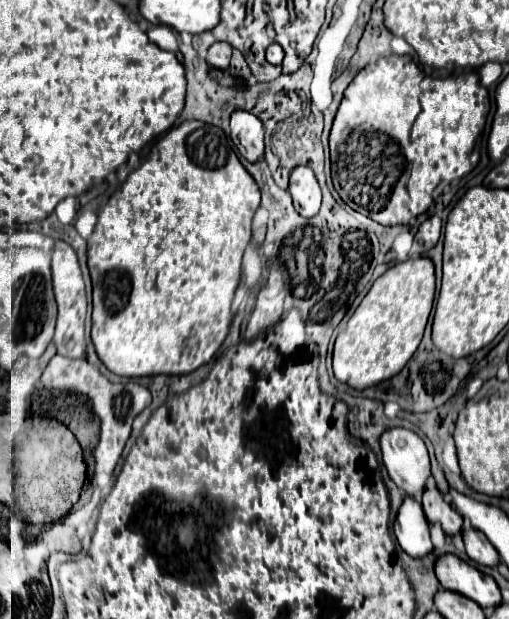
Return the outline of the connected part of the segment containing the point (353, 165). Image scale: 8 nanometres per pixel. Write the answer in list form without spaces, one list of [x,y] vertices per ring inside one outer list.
[[[389,56],[389,58],[379,58],[377,62],[369,64],[367,68],[363,68],[353,82],[347,86],[343,102],[337,110],[337,116],[333,120],[333,128],[329,134],[329,148],[331,148],[331,174],[333,174],[333,186],[337,190],[337,194],[343,198],[343,202],[347,202],[353,210],[369,216],[371,220],[383,224],[383,226],[397,226],[397,224],[409,224],[411,218],[423,214],[433,200],[443,192],[443,188],[455,180],[465,176],[467,172],[473,170],[473,162],[469,160],[469,154],[475,146],[475,138],[481,134],[485,120],[487,120],[487,112],[489,112],[489,92],[487,88],[481,84],[479,76],[471,74],[471,76],[427,76],[427,72],[423,68],[417,68],[417,64],[413,62],[413,58],[409,56]]]

